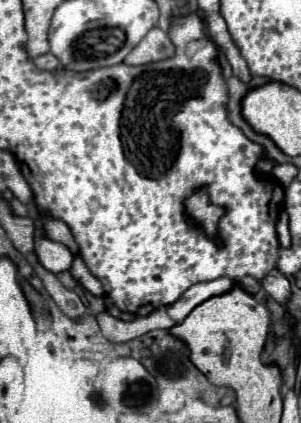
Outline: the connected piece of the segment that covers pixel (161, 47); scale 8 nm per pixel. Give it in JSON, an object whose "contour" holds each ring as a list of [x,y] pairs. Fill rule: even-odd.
{"contour":[[[153,27],[141,41],[139,45],[125,57],[127,65],[145,65],[153,61],[163,61],[173,57],[175,47],[165,31],[159,27]]]}

